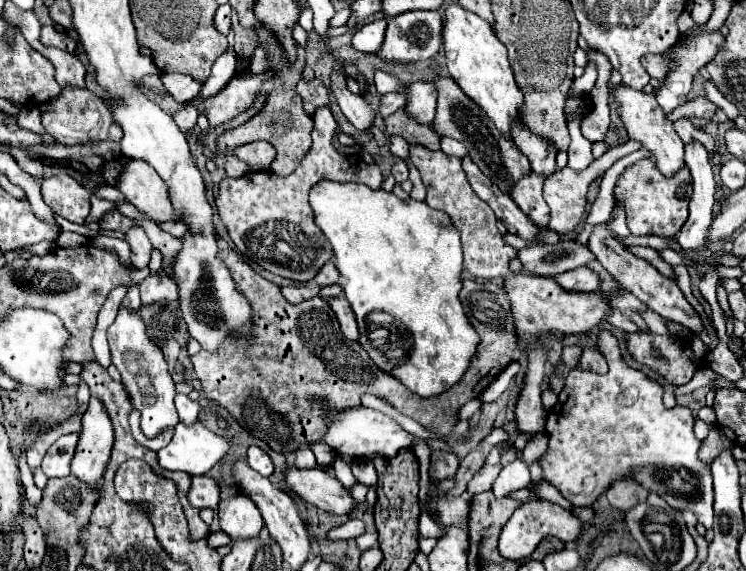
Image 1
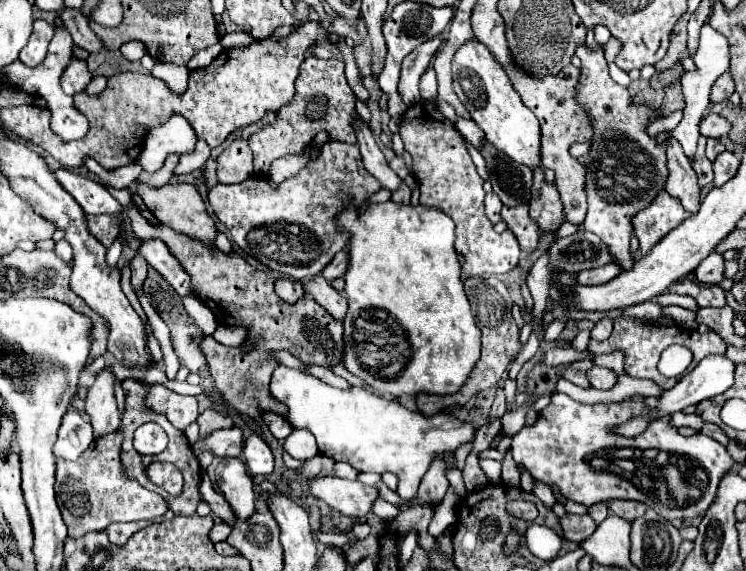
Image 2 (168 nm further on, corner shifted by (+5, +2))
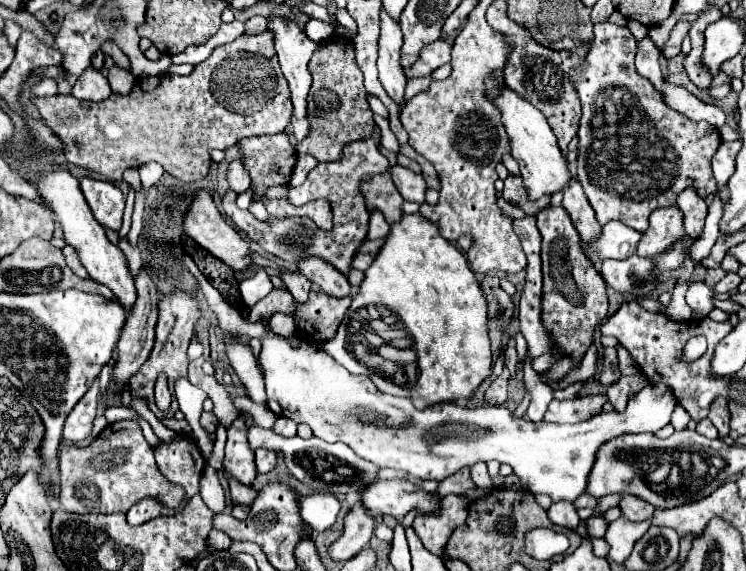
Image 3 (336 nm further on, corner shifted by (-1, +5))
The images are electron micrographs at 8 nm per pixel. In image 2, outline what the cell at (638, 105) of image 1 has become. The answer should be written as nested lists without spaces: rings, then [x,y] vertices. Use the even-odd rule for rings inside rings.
[[[668,133],[668,179],[666,179],[666,191],[680,199],[682,207],[688,213],[696,213],[700,209],[700,187],[698,187],[698,177],[684,155],[682,147],[674,137]]]

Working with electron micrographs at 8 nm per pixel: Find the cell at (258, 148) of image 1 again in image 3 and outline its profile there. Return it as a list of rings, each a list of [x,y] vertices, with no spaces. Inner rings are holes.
[[[332,34],[328,40],[318,44],[308,64],[312,74],[312,88],[308,94],[308,118],[310,136],[302,140],[296,148],[298,154],[312,154],[318,162],[332,162],[342,158],[346,144],[356,140],[372,138],[376,122],[368,106],[368,92],[364,90],[364,76],[354,60],[352,40]]]

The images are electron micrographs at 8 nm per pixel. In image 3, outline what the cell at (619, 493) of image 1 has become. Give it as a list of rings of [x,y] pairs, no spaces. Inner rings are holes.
[[[624,494],[620,500],[620,510],[622,514],[632,520],[632,522],[642,522],[648,520],[654,514],[654,506],[634,494]]]

